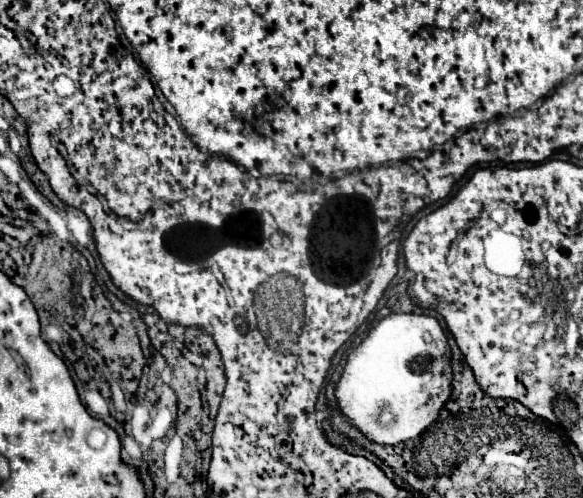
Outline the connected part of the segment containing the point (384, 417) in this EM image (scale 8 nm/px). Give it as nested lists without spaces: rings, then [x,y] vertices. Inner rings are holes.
[[[390,313],[352,351],[336,387],[340,409],[380,445],[398,445],[418,437],[440,413],[452,393],[450,345],[432,315]]]

